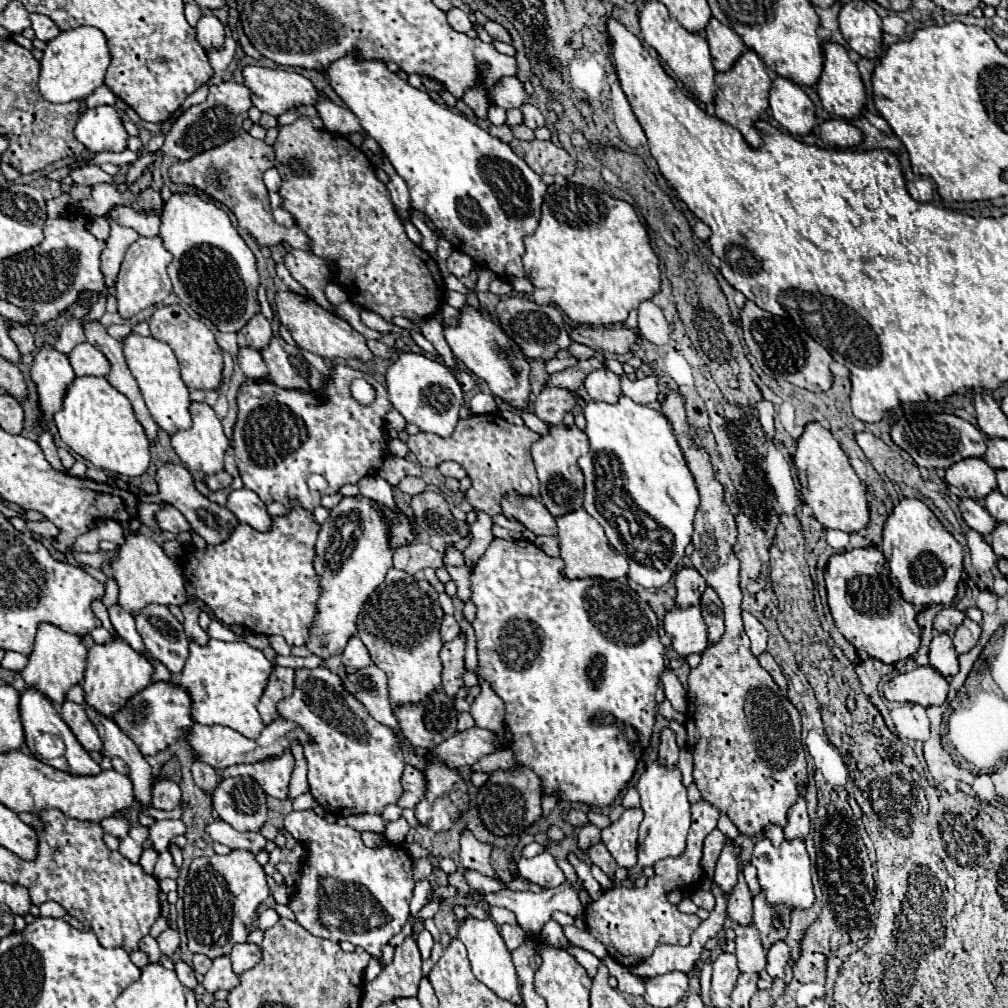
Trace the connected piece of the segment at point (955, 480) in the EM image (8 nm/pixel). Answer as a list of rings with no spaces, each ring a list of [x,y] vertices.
[[[964,459],[946,469],[946,483],[956,487],[962,497],[982,501],[996,489],[996,473],[984,459]]]

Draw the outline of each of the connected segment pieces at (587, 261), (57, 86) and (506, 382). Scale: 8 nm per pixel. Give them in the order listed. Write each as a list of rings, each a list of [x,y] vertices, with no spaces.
[[[550,185],[542,205],[542,219],[534,235],[526,237],[524,269],[536,289],[552,289],[552,303],[558,305],[578,325],[616,325],[624,323],[632,309],[660,291],[658,257],[650,247],[648,233],[634,207],[608,193],[584,185]]]
[[[80,27],[72,31],[62,31],[56,39],[52,39],[44,51],[40,61],[40,95],[50,103],[68,103],[82,101],[92,95],[102,83],[106,69],[110,65],[110,53],[104,35],[94,27]]]
[[[468,305],[462,307],[460,313],[462,317],[458,327],[444,327],[444,339],[448,341],[454,357],[462,361],[472,373],[482,377],[494,397],[510,403],[518,411],[530,411],[530,365],[524,353],[520,353],[520,347],[500,329],[496,317],[482,315],[482,311]]]

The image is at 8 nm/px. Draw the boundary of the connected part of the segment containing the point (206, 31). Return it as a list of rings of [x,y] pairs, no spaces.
[[[202,17],[196,25],[196,41],[204,47],[204,51],[220,49],[224,45],[224,25],[216,17]]]

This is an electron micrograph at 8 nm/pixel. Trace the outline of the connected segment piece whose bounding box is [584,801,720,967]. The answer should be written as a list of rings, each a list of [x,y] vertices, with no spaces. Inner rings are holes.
[[[698,801],[691,805],[691,825],[688,831],[688,845],[678,859],[662,859],[654,865],[654,877],[648,879],[644,889],[624,889],[614,887],[600,895],[598,901],[592,901],[584,915],[586,915],[586,929],[606,947],[608,955],[624,967],[634,967],[644,963],[656,945],[670,943],[670,945],[688,945],[694,929],[700,925],[700,917],[680,913],[666,895],[672,889],[694,889],[702,879],[704,871],[700,867],[702,857],[702,843],[704,837],[716,827],[720,811],[708,805],[706,801]]]

